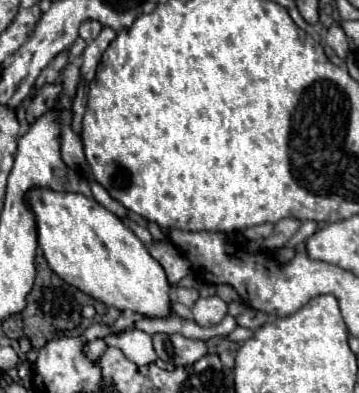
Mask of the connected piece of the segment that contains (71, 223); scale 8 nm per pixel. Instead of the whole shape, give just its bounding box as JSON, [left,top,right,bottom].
[25,188,169,318]

